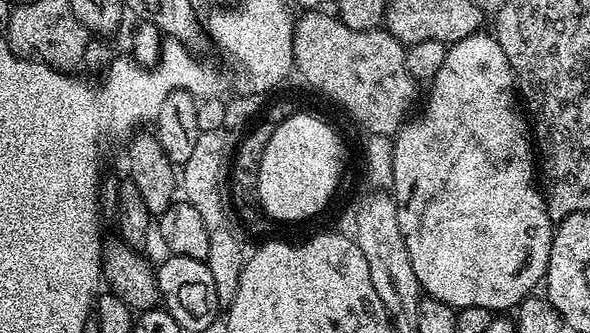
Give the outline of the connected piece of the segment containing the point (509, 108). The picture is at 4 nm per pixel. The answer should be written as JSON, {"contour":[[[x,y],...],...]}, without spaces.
{"contour":[[[485,30],[473,32],[467,38],[446,47],[443,66],[439,66],[439,74],[435,74],[435,78],[428,85],[429,101],[426,102],[421,116],[414,115],[412,119],[402,124],[396,135],[392,137],[393,183],[391,195],[394,203],[397,204],[399,230],[402,231],[402,236],[406,240],[411,266],[415,270],[415,277],[421,284],[422,293],[426,297],[444,304],[452,304],[457,308],[483,306],[497,314],[500,313],[500,308],[516,309],[517,305],[536,289],[533,287],[540,280],[542,283],[546,279],[555,224],[549,218],[542,189],[535,179],[535,152],[531,147],[530,125],[527,123],[522,109],[518,105],[518,109],[513,105],[515,81],[511,66],[507,62],[507,54],[503,54],[503,46],[499,46],[496,35],[489,33],[488,36],[487,32]]]}

